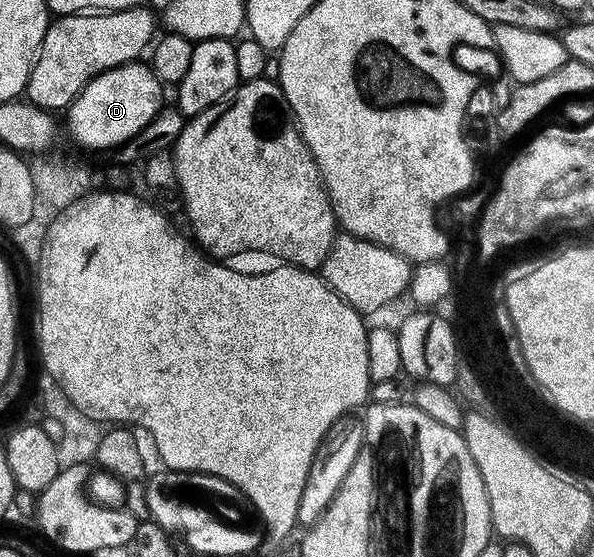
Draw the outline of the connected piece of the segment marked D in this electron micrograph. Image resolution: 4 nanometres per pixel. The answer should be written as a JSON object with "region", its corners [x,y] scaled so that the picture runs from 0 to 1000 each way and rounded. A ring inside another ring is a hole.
{"region":[[[229,110],[184,124],[148,145],[111,194],[120,242],[153,271],[180,271],[185,264],[200,268],[261,214],[278,185],[274,163],[276,151],[268,147],[246,111]]]}

